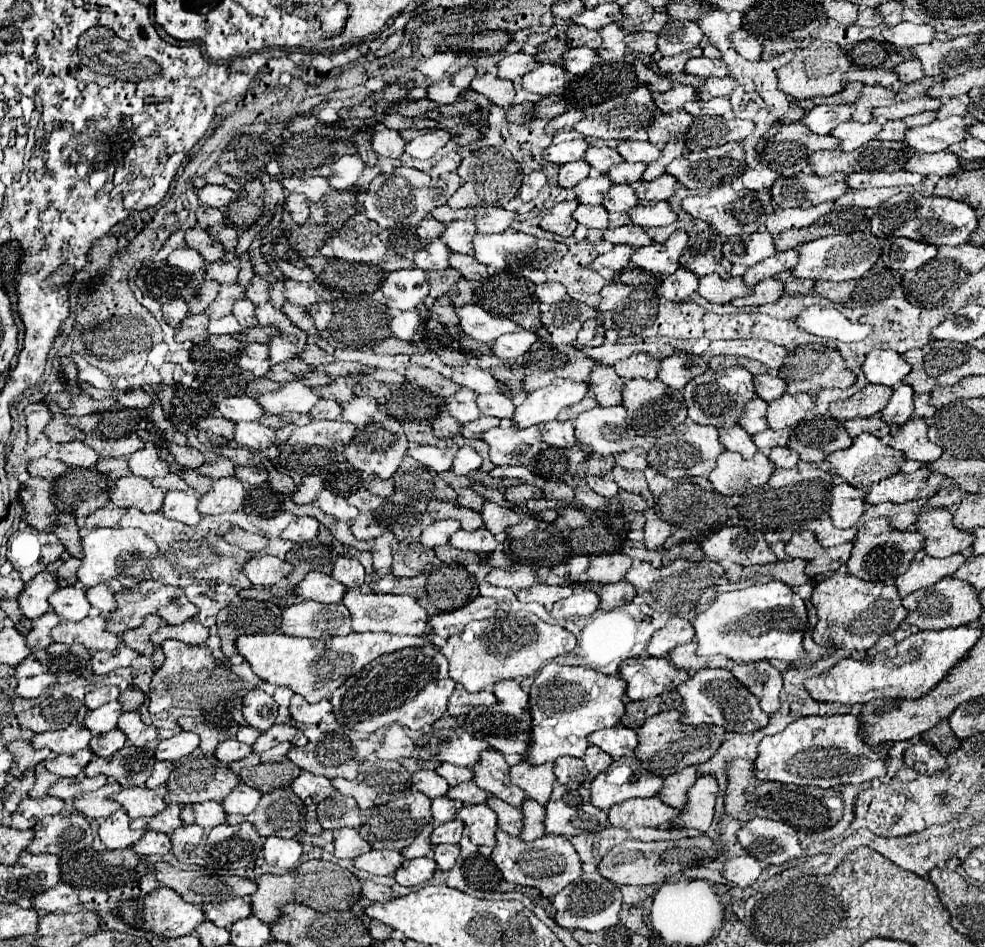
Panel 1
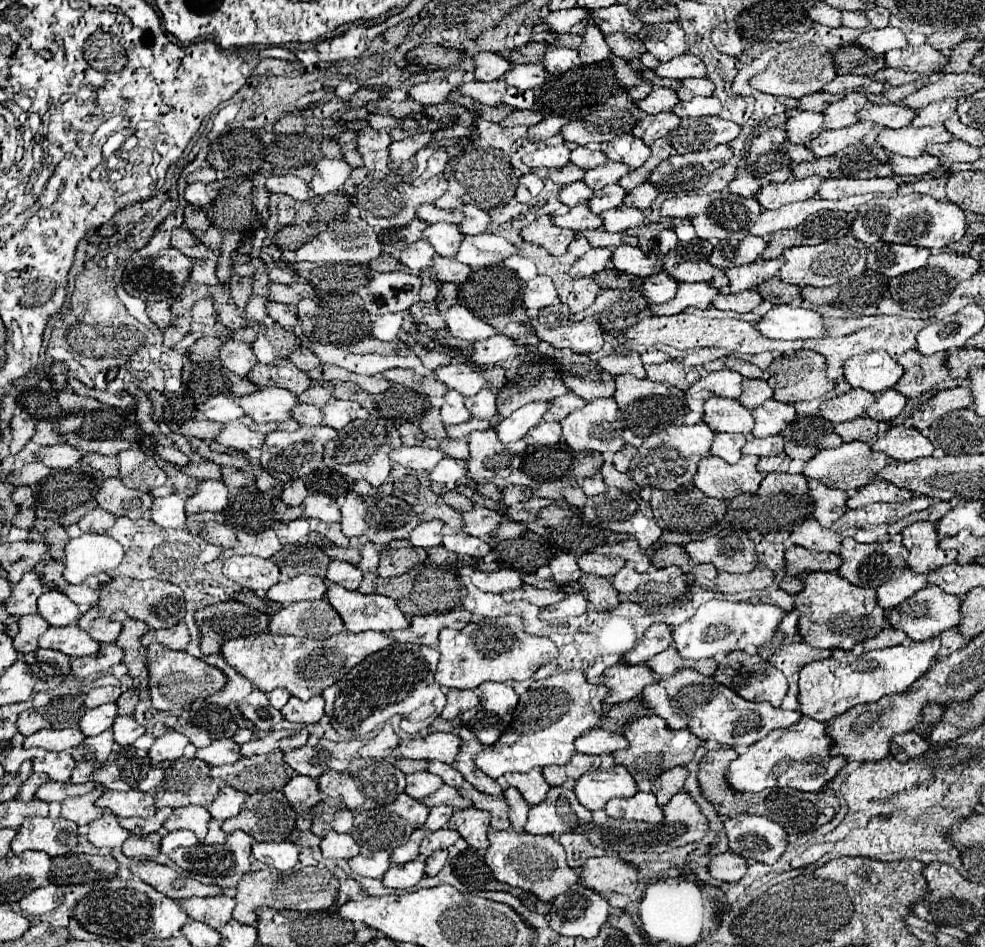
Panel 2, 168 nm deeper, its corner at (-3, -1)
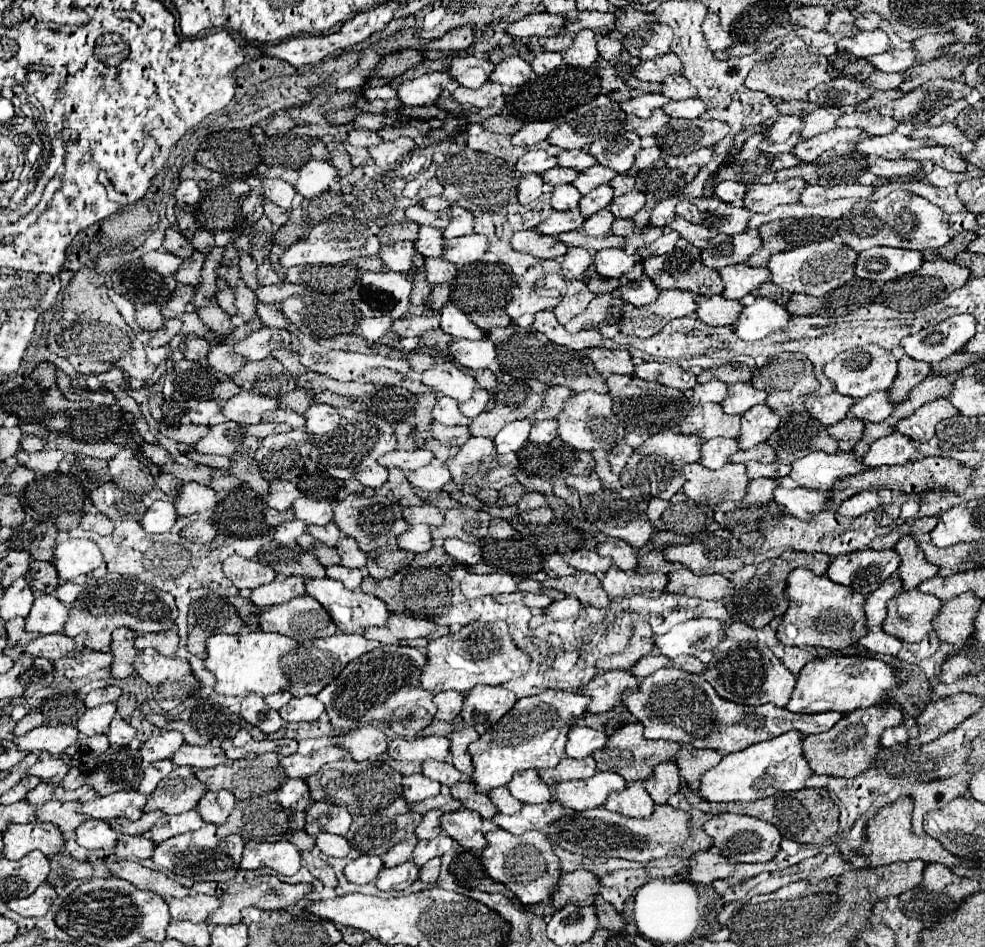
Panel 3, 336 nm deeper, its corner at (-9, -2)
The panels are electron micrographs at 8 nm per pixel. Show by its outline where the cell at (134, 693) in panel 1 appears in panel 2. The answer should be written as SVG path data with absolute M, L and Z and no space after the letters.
M134 689L124 691L124 693L120 695L120 699L116 701L118 713L120 713L120 715L132 715L136 703L138 703L138 691L134 691Z

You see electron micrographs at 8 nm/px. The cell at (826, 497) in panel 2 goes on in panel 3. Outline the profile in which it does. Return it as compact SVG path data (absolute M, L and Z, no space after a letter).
M778 486L774 490L774 502L780 504L788 514L808 520L824 510L826 494L816 490L804 490L800 486L794 486L794 488Z

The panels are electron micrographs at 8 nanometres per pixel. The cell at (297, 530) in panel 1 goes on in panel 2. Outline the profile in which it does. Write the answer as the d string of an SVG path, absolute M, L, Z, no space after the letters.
M296 519L292 523L280 525L278 539L280 539L282 545L288 545L288 543L308 543L308 533L310 533L308 521L306 519Z

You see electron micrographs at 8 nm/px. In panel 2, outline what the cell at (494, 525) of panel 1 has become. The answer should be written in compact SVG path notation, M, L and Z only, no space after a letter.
M474 507L472 511L468 511L464 515L464 521L466 521L466 531L470 535L488 539L492 535L492 531L502 523L502 515L488 507Z

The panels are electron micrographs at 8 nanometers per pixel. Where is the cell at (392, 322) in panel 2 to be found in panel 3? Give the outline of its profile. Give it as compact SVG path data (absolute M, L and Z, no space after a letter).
M380 316L380 318L368 318L368 320L364 320L364 330L362 330L362 334L368 334L368 340L372 340L372 342L378 342L382 336L384 336L384 332L388 332L388 328L392 326L392 318L388 318L388 316Z

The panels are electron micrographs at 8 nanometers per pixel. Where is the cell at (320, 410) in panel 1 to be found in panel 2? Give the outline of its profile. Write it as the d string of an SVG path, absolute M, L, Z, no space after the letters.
M300 403L300 405L292 411L292 417L294 417L300 425L320 425L320 423L322 423L322 409L318 409L316 405Z

